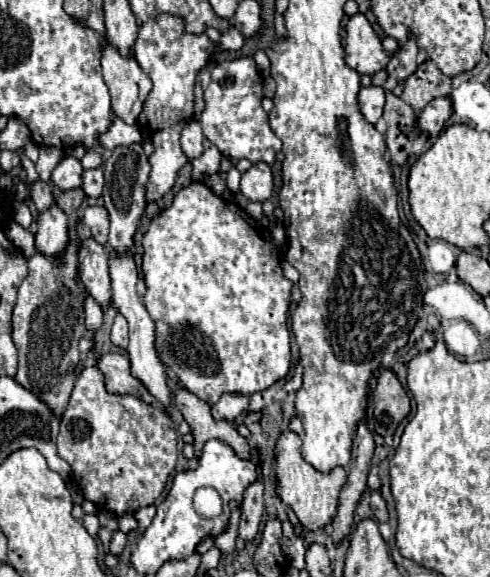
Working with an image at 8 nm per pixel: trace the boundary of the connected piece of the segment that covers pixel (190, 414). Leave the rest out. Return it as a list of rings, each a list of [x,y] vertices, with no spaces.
[[[180,389],[174,395],[174,403],[180,409],[180,413],[184,415],[186,423],[192,429],[192,437],[194,437],[194,457],[200,459],[202,455],[202,447],[206,441],[210,439],[218,439],[222,443],[226,443],[228,447],[232,447],[232,451],[240,457],[240,459],[250,459],[250,447],[246,445],[246,441],[238,435],[236,427],[228,421],[214,421],[210,415],[210,405],[206,401],[200,401],[196,395],[192,395],[186,389]]]

